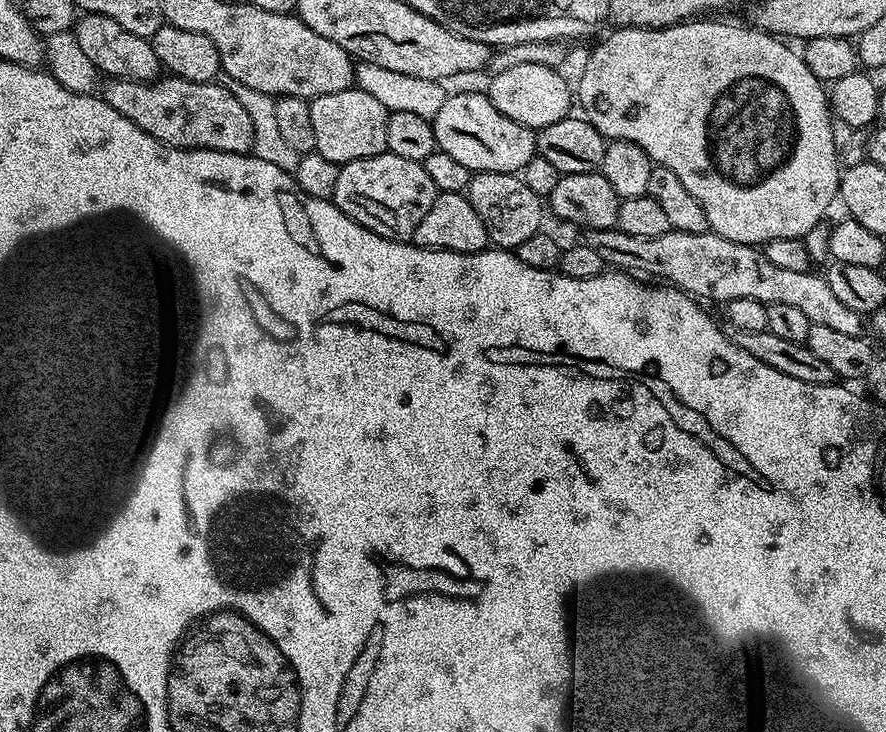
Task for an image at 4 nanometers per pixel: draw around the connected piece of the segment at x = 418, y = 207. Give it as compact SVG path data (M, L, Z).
M386 151L374 158L341 164L331 201L342 214L366 226L366 230L387 240L408 242L414 230L418 230L418 222L422 222L430 206L434 206L437 195L434 182L430 182L430 174L426 174L421 161L398 158L398 154Z

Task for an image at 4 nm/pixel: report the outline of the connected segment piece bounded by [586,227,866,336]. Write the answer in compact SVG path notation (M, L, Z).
M607 228L597 232L589 231L586 236L586 243L598 254L602 254L605 265L616 270L623 270L629 274L641 274L645 272L648 276L657 276L657 281L667 282L671 287L679 288L681 292L687 292L689 296L697 301L720 300L727 302L734 298L754 298L758 302L769 305L774 302L787 302L797 310L802 310L806 318L810 318L812 324L831 326L842 334L861 335L866 328L866 320L863 315L850 306L845 306L832 291L824 280L823 275L815 276L812 270L799 272L798 270L781 270L779 266L774 266L774 262L768 261L763 251L759 247L751 244L739 244L730 242L730 238L722 238L714 231L706 231L702 234L686 234L675 230L666 234L658 234L658 238L637 238L634 234L626 234L619 228Z

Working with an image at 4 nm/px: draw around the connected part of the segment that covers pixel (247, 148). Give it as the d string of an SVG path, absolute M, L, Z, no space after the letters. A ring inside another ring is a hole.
M171 74L165 75L163 78L157 78L149 83L129 79L109 79L109 83L105 86L104 92L102 88L102 98L110 106L114 106L114 110L118 110L118 114L122 114L126 118L130 118L130 122L134 122L134 126L138 126L142 130L146 130L146 134L150 134L158 142L169 144L171 148L209 148L210 150L222 150L230 154L242 154L243 152L251 153L254 146L254 126L250 123L250 114L246 114L246 106L242 106L242 102L238 102L238 98L234 98L234 94L230 94L227 86L220 82L210 84L195 84L194 82L186 82L182 78Z

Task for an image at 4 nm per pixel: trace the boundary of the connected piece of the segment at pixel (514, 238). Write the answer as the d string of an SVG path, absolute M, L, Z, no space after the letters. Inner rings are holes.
M478 172L473 174L468 183L467 198L470 206L482 218L482 226L486 226L486 234L489 241L501 250L514 250L526 242L526 238L534 238L545 227L544 212L546 216L546 204L541 196L534 194L530 186L517 173L514 172Z

